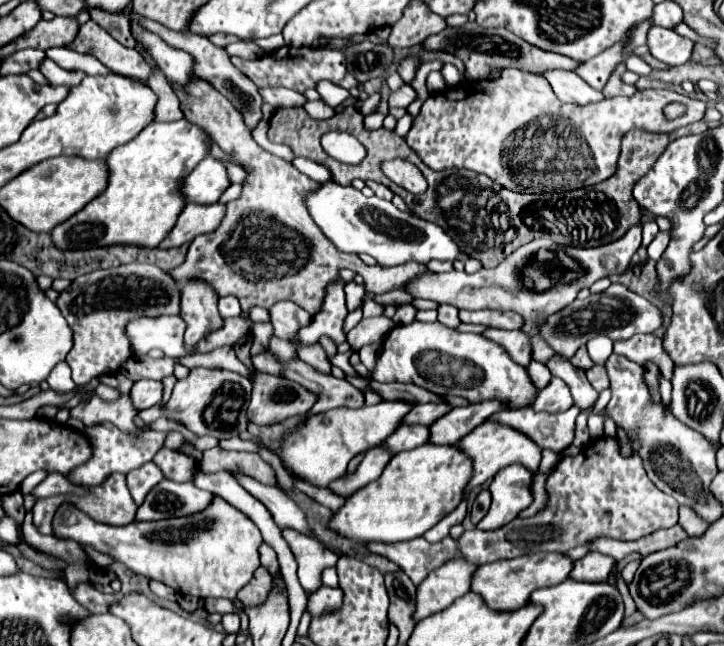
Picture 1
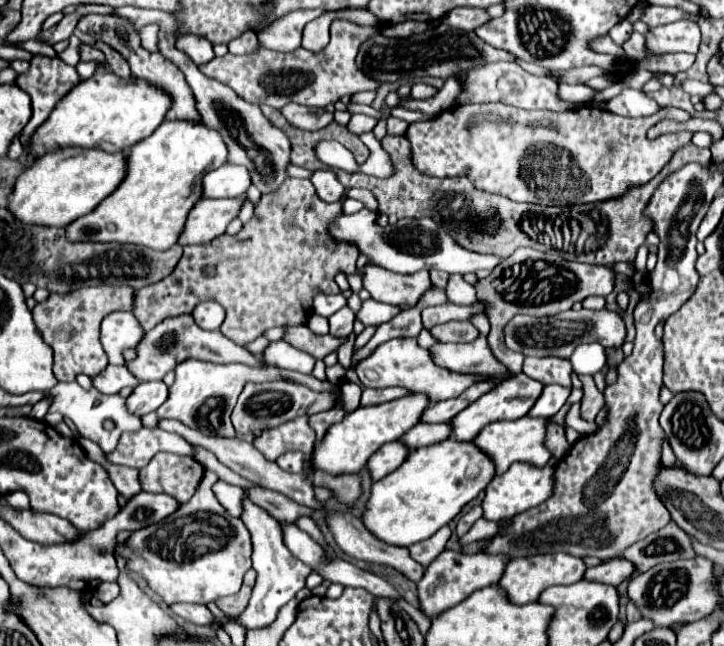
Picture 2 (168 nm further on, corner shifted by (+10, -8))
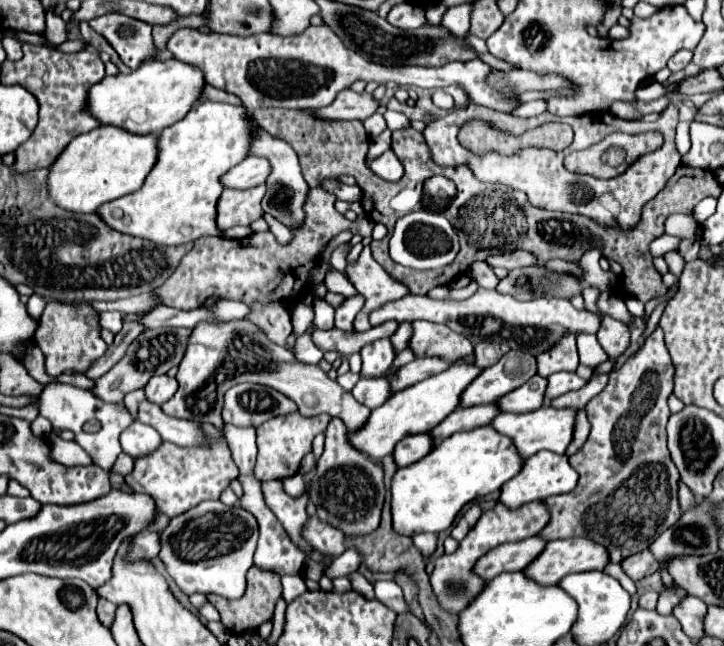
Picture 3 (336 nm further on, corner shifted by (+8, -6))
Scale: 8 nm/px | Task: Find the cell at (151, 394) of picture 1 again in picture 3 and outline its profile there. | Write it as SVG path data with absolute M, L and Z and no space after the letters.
M156 376L148 382L148 386L144 388L146 390L146 398L150 402L156 402L156 404L164 404L166 400L170 400L176 390L178 390L178 380L176 378L170 378L170 376Z

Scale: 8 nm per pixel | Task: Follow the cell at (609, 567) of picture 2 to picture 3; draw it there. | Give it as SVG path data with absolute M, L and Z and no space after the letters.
M644 550L644 552L640 552L640 554L634 554L634 556L626 558L626 560L622 562L622 568L624 568L624 572L626 572L634 582L638 582L638 580L642 580L644 576L650 576L650 574L658 572L658 570L660 570L660 562L654 558L654 554L652 554L650 550Z

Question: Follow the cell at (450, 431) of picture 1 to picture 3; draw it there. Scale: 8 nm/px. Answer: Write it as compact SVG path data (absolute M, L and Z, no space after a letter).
M536 374L524 386L504 396L500 400L500 406L504 406L504 412L532 412L542 406L546 386L548 386L548 380Z

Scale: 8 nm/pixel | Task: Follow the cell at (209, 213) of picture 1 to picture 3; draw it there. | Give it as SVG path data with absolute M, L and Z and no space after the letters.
M264 184L248 190L226 188L218 202L218 224L222 226L222 230L228 230L232 226L250 226L254 220L262 218L264 210L260 208L260 202L264 192Z

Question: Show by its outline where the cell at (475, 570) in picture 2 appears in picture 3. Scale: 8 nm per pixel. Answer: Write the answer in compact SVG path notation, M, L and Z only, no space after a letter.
M532 536L516 544L502 544L496 550L488 552L476 564L476 574L480 574L484 580L492 580L496 574L502 574L502 572L524 570L544 550L544 546L546 546L546 540L540 536Z

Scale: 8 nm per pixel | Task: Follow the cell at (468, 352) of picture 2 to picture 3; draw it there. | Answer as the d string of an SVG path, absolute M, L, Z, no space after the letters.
M420 358L420 360L414 360L406 366L402 366L392 378L390 378L390 390L392 394L394 392L400 392L432 374L438 374L440 370L446 370L450 364L448 362L440 362L440 358Z

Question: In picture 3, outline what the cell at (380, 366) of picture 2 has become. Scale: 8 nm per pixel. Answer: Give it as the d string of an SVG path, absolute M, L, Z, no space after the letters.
M388 338L364 346L360 350L360 356L362 356L362 372L360 372L362 376L382 376L396 358Z

